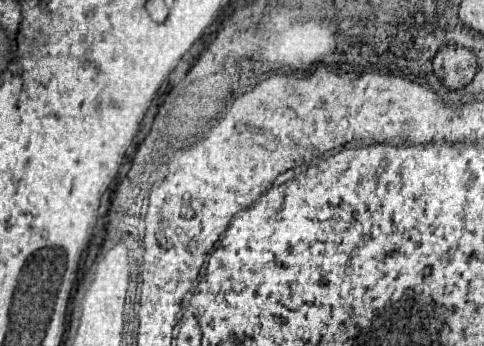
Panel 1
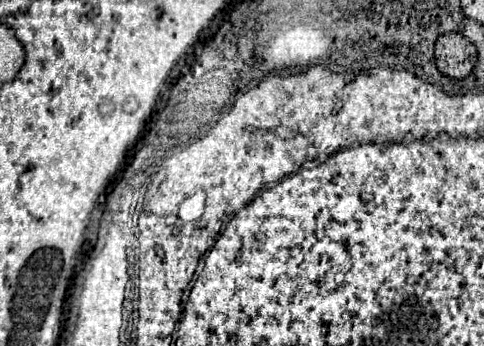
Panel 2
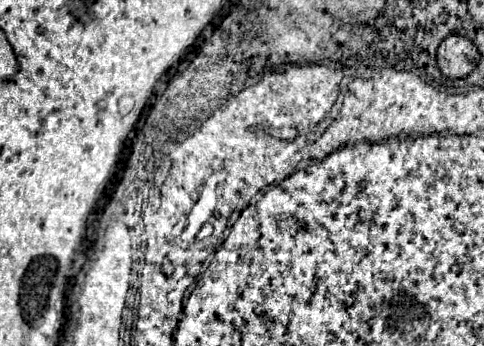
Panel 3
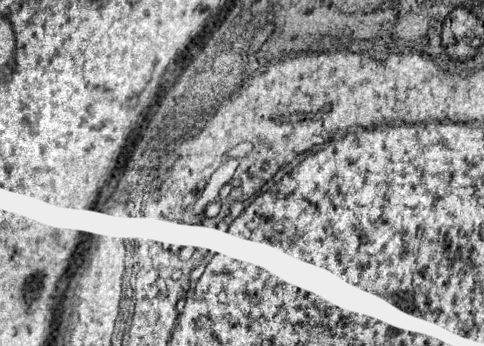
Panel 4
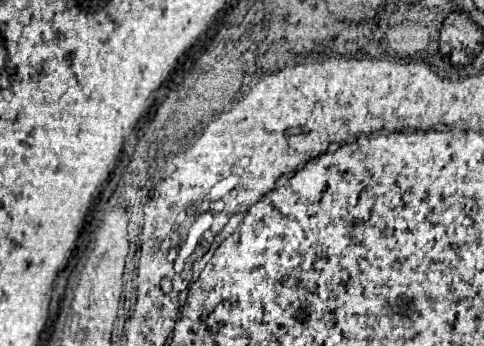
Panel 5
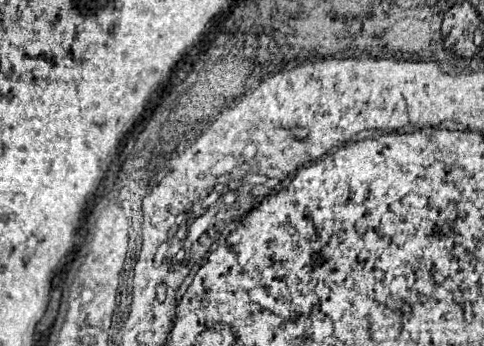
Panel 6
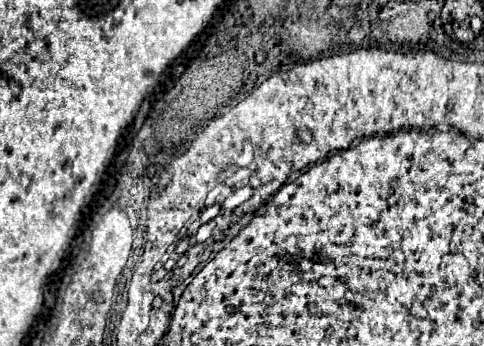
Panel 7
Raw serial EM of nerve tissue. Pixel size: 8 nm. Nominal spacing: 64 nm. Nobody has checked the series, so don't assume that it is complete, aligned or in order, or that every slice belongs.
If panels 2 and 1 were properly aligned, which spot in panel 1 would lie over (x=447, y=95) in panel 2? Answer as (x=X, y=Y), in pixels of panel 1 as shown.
(x=446, y=98)

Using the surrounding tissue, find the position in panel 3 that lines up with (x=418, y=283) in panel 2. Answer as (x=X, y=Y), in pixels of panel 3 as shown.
(x=415, y=275)

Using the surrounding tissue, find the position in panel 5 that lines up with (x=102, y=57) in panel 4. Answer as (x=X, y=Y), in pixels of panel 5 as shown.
(x=98, y=68)

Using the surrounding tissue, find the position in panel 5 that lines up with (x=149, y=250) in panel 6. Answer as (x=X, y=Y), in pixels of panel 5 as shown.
(x=152, y=251)

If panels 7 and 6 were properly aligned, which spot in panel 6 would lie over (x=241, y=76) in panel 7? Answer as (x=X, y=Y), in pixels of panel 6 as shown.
(x=245, y=76)

